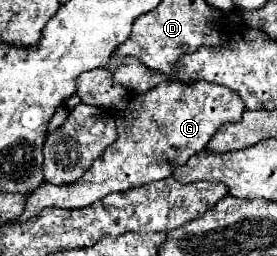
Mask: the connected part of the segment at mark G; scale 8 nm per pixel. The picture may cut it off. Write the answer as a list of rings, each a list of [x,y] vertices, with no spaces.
[[[175,80],[161,82],[153,90],[133,96],[131,104],[127,104],[123,112],[115,114],[117,140],[105,148],[105,152],[91,164],[79,182],[65,186],[41,184],[33,194],[29,194],[19,222],[37,216],[45,206],[71,210],[85,208],[111,192],[123,192],[169,178],[173,174],[171,168],[183,166],[193,154],[199,154],[207,146],[211,136],[221,126],[239,122],[241,116],[243,104],[229,88],[207,82],[197,82],[191,86]]]

